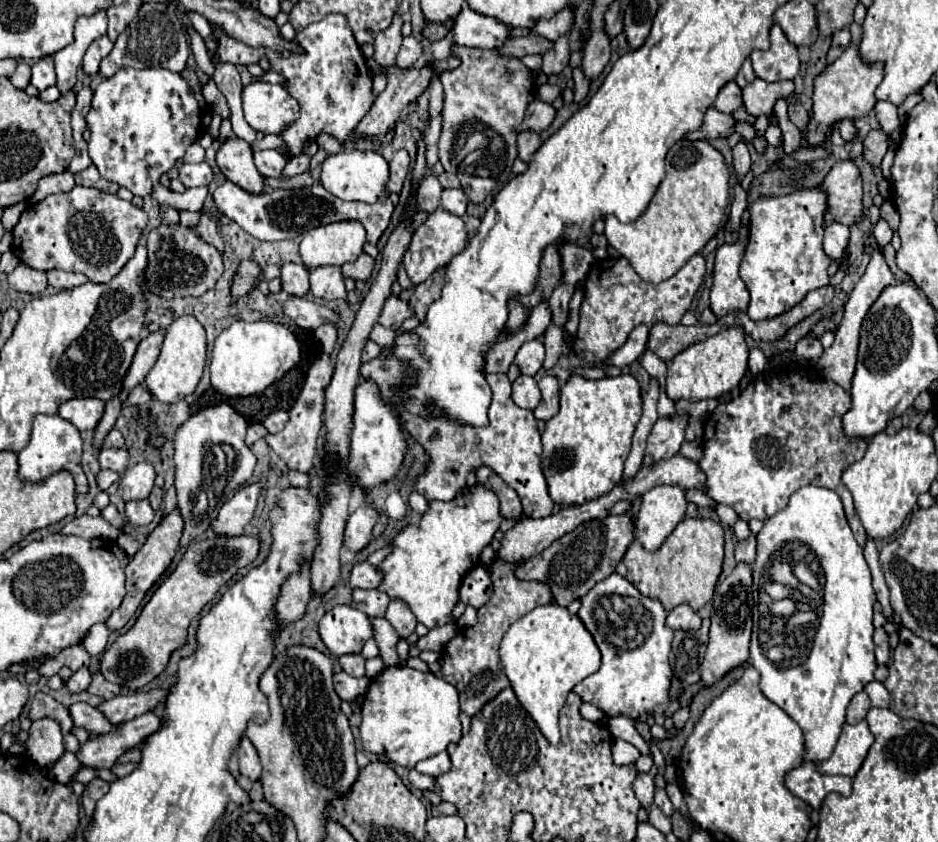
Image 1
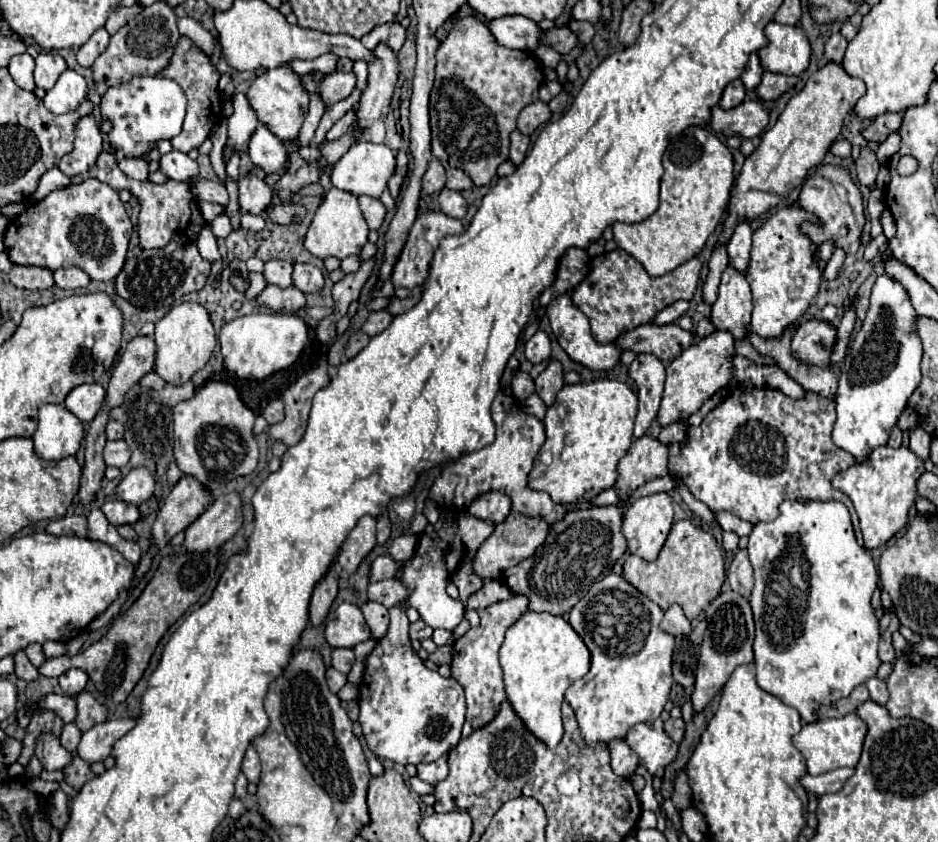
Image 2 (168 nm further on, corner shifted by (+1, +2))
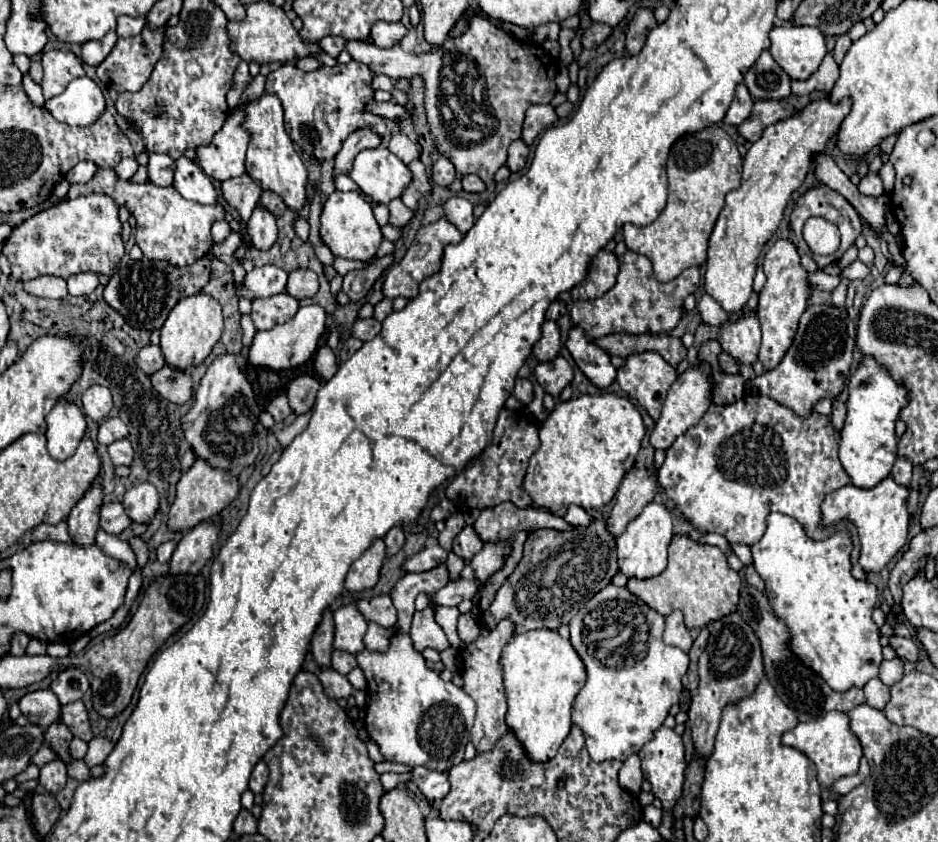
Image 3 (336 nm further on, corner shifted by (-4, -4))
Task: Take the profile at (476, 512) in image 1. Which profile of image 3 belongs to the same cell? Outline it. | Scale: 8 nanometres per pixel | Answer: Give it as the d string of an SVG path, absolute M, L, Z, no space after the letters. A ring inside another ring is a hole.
M431 601L431 607L433 607L433 611L435 611L437 625L445 631L451 647L453 647L453 649L463 649L465 643L461 643L459 637L457 637L457 619L459 619L459 615L461 615L459 609L457 609L457 607L441 607L441 605L437 605L437 603L433 603L433 601Z

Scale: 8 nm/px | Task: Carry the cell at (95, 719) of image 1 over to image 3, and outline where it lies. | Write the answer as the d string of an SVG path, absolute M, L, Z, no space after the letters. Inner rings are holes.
M49 689L27 693L19 701L19 707L21 707L21 713L33 725L39 725L43 729L61 719L61 703L57 703L57 695L53 695L53 691Z

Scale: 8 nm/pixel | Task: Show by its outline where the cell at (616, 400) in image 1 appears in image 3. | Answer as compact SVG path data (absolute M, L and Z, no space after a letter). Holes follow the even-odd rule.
M601 393L601 395L581 395L569 401L557 401L555 409L539 429L541 447L529 461L523 489L531 495L535 507L549 509L555 515L563 515L567 505L571 503L583 507L585 511L601 509L615 497L623 475L633 467L643 435L645 427L641 421L641 413L627 397L615 393Z

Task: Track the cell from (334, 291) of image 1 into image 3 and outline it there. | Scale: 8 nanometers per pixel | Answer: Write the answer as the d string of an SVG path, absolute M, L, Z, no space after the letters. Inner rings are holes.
M295 269L295 271L291 271L285 291L289 295L293 295L295 299L313 297L319 291L319 281L317 281L315 271L311 271L311 269Z

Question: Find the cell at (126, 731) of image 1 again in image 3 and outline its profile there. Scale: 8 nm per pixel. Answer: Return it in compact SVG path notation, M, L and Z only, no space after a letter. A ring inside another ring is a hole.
M93 737L89 741L89 751L85 755L85 763L89 767L95 767L95 765L103 765L103 761L107 759L107 755L113 751L113 741L107 739L107 737Z

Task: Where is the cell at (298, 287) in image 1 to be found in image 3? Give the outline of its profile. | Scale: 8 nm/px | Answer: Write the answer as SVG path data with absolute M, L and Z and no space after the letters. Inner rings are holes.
M263 265L263 267L255 267L251 273L247 273L245 277L245 291L243 287L237 289L237 293L249 299L257 299L257 297L271 297L277 293L285 291L285 283L287 283L287 273L281 267L275 265Z

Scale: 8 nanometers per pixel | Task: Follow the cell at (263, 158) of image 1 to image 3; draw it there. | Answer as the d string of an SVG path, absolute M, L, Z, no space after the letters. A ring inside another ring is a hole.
M263 93L263 97L255 103L247 105L247 121L245 129L251 133L251 143L247 149L247 175L261 183L263 189L275 191L283 197L285 205L291 209L301 209L305 203L305 185L307 185L307 169L297 155L289 135L283 129L283 109L281 101L275 95Z

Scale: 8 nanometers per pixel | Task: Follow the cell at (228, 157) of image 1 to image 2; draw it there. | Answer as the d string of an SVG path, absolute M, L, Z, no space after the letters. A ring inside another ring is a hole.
M248 173L244 179L238 181L238 191L240 191L242 213L260 215L262 211L268 209L272 201L272 189L252 173Z

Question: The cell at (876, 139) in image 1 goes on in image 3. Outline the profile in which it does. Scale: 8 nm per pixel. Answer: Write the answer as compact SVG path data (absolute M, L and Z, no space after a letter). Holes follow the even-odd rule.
M867 173L861 183L859 183L859 191L863 195L881 195L883 193L883 183L881 183L881 177L879 173Z

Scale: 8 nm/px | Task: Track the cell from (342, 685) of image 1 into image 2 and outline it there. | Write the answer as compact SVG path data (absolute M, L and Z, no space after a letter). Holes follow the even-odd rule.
M328 667L326 669L326 681L328 681L328 687L332 693L338 693L344 685L346 685L346 675L336 671L334 667Z

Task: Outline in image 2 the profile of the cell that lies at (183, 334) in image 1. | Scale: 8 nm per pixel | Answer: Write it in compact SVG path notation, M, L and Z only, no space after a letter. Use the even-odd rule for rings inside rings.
M180 303L174 305L158 323L156 323L156 363L154 371L170 385L186 383L200 367L204 367L216 345L216 331L210 321L210 313L200 303Z

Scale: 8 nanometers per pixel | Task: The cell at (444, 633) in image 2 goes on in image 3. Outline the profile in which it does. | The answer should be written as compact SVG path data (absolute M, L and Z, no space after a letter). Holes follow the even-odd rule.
M465 613L459 617L459 625L457 625L457 633L459 633L459 639L463 643L471 643L473 639L479 637L479 619L473 617L471 613Z

